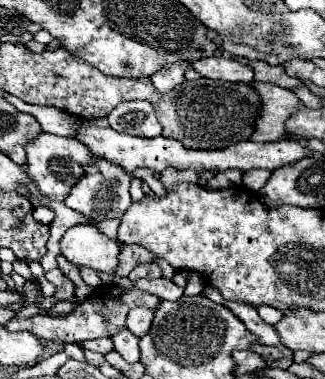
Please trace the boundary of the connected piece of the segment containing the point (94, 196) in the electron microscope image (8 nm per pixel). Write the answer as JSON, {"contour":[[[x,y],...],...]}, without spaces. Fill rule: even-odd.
{"contour":[[[96,158],[94,164],[90,164],[90,168],[86,168],[86,176],[76,184],[76,188],[72,188],[72,192],[64,200],[64,204],[94,220],[120,218],[132,204],[128,188],[130,188],[130,176],[122,166],[108,162],[104,158]]]}

